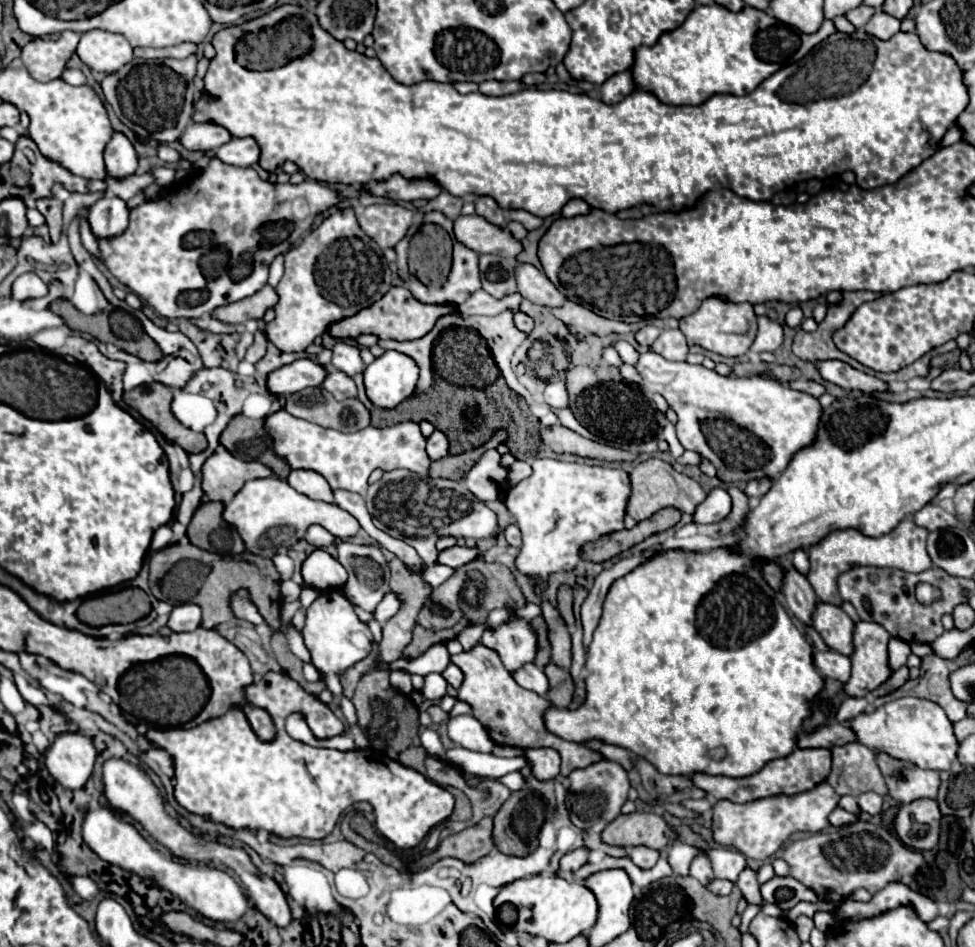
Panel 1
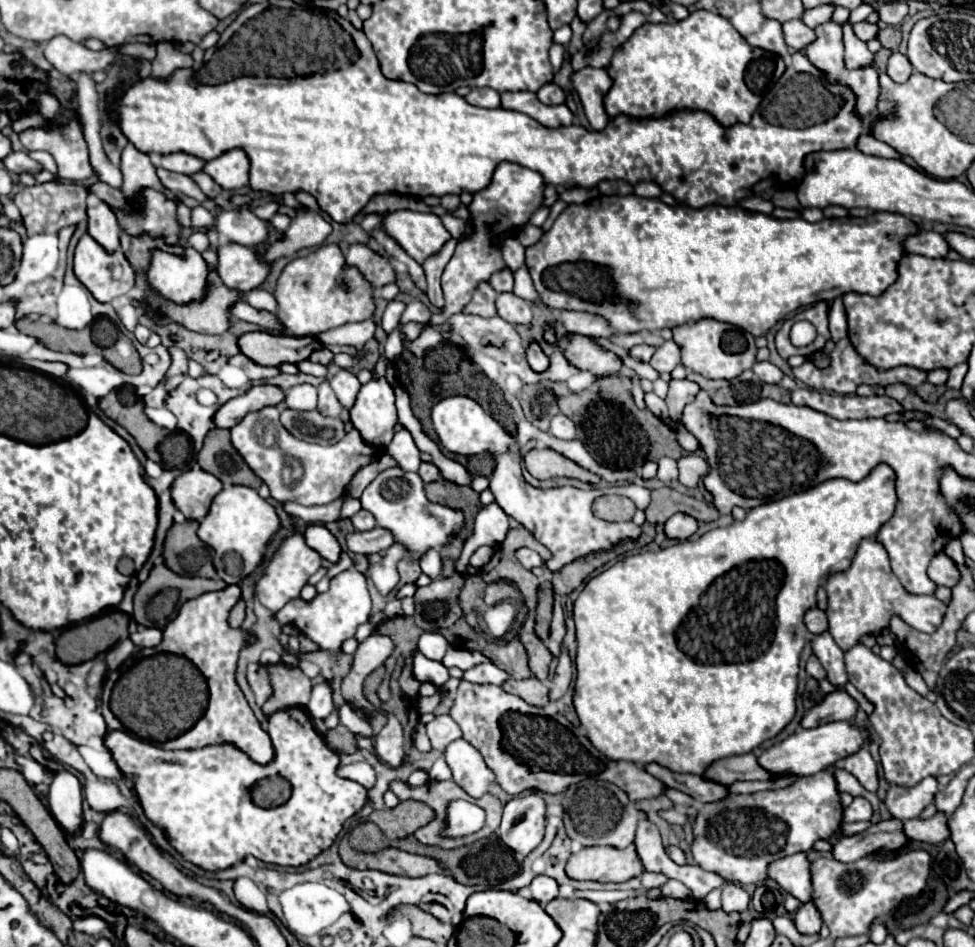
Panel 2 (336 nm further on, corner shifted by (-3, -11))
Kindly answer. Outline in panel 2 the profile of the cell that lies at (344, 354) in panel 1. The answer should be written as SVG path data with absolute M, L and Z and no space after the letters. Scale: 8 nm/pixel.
M339 370L339 372L331 378L329 384L331 384L331 388L335 390L335 394L337 394L337 398L339 398L339 402L341 402L343 408L351 408L351 406L355 404L355 398L357 398L357 394L359 394L361 384L359 384L359 380L357 380L357 376L355 376L353 372L349 372L349 370Z

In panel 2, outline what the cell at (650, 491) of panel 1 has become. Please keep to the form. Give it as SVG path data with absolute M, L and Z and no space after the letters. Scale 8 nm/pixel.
M659 488L651 492L651 504L645 510L647 522L663 524L667 518L671 518L677 512L689 514L697 522L713 522L719 518L719 512L713 506L699 502L695 498L683 496L673 488Z

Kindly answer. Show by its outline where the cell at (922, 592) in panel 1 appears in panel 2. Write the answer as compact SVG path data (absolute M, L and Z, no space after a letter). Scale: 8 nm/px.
M873 538L859 544L851 568L841 574L833 574L825 584L825 590L829 596L829 634L841 650L855 646L863 634L881 634L881 630L889 628L889 620L893 616L899 616L915 630L935 632L947 610L947 604L935 596L909 594L893 574L885 548Z

